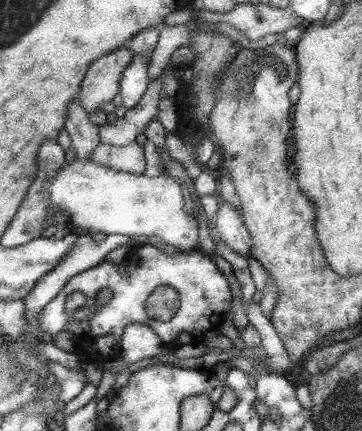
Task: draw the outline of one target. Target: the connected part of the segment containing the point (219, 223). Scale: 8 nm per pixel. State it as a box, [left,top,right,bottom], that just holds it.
[212,202,251,259]

